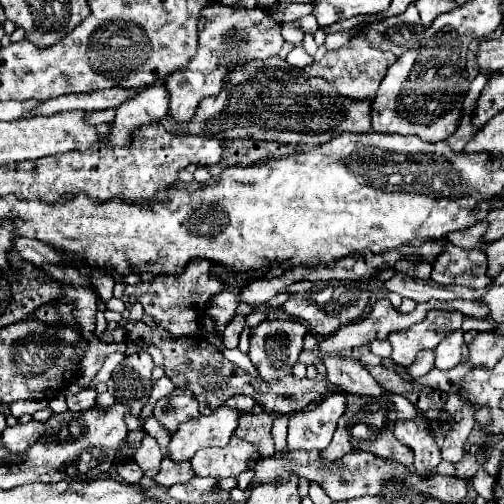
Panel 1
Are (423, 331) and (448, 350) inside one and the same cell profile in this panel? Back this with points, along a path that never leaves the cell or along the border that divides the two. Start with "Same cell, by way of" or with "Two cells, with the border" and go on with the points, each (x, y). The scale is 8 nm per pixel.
Two cells, with the border (434, 351), (440, 345), (440, 342), (444, 341), (444, 338), (446, 338), (446, 336), (449, 336), (451, 333), (454, 333), (454, 330), (461, 329)

